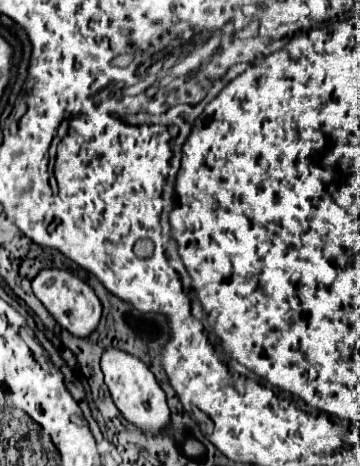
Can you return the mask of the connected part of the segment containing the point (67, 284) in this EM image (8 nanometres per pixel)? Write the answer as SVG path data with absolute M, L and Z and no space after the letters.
M44 268L32 282L32 290L38 296L38 300L48 308L48 312L54 316L54 320L66 328L74 336L88 336L96 330L100 316L102 316L102 304L94 290L80 280L76 274L60 268Z

